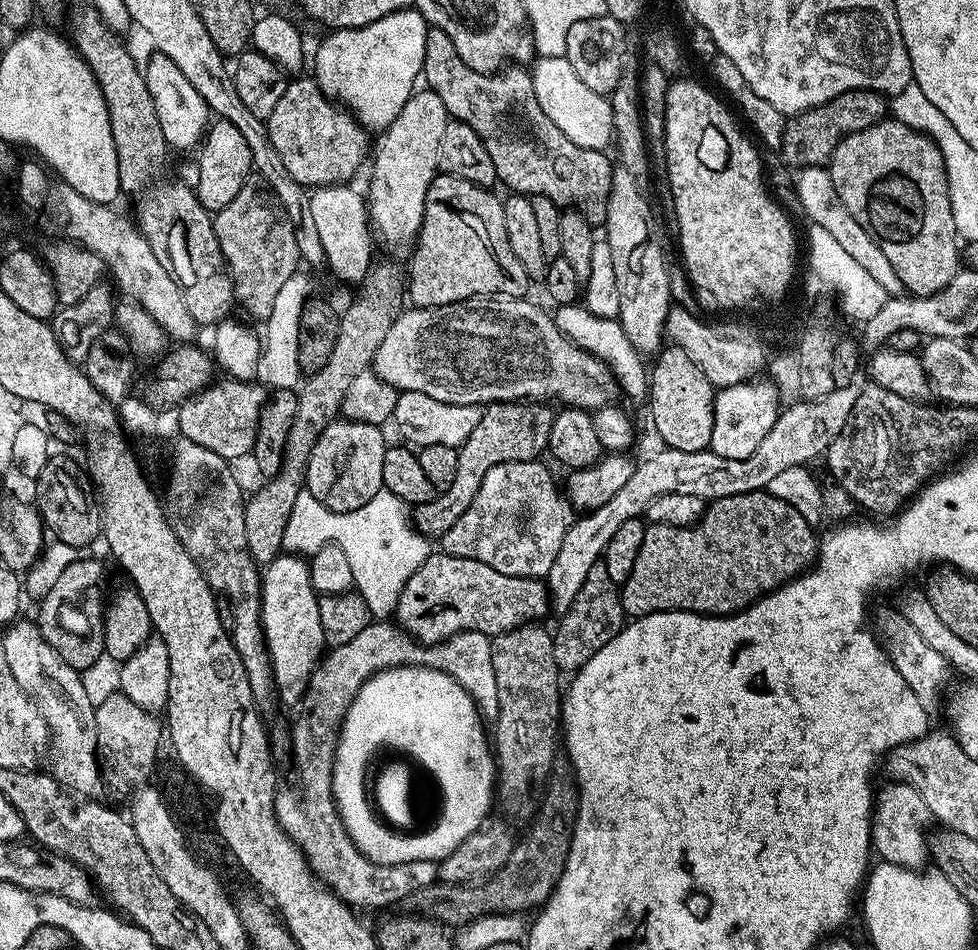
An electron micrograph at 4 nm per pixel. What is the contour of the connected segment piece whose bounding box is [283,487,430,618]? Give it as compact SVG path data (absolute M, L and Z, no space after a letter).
M381 488L366 506L358 510L335 512L314 498L307 490L300 491L286 522L283 551L288 554L311 554L324 544L333 544L346 554L350 562L355 591L366 602L373 618L388 618L395 613L398 598L410 582L410 574L426 562L430 551L429 537L417 532L405 504L388 488Z

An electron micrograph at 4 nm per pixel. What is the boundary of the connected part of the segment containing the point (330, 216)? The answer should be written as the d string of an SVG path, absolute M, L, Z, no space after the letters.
M329 184L326 188L317 188L309 195L308 205L310 206L310 218L314 218L314 226L318 230L318 238L322 242L322 250L324 251L324 258L327 267L332 267L332 272L340 280L356 280L356 282L363 281L367 272L369 272L373 258L372 258L372 240L374 244L374 236L370 231L370 221L368 219L368 206L363 195L360 196L348 184Z

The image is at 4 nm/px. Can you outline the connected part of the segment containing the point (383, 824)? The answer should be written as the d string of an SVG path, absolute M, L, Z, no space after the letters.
M401 666L398 668L385 668L368 679L367 682L358 690L358 694L352 699L352 705L348 708L348 713L344 715L344 722L340 726L340 742L336 745L336 761L332 767L332 796L336 799L336 808L340 812L342 822L346 826L346 830L350 834L350 838L358 846L358 850L366 858L370 858L375 864L405 864L406 862L418 862L419 860L441 861L454 850L458 850L458 846L462 846L462 842L466 842L466 838L470 838L472 834L477 832L479 828L484 827L489 819L488 811L492 808L492 796L494 800L494 789L498 784L498 760L494 755L493 749L490 747L490 736L484 733L485 721L480 715L480 710L476 706L472 695L463 688L463 686L454 679L453 676L446 672L440 671L439 668L430 668L427 666Z

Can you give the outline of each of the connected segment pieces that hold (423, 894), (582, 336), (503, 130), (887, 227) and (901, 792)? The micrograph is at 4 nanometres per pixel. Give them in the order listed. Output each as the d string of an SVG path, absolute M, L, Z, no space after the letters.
M557 759L552 765L548 786L544 789L540 811L528 826L530 827L528 837L513 847L510 858L503 868L496 871L496 875L474 884L437 882L422 890L414 890L414 894L403 900L403 911L417 916L427 916L429 920L435 920L446 930L459 930L483 916L498 914L515 916L543 909L566 870L566 858L570 854L579 809L580 788L576 784L576 773L567 759Z
M583 303L562 304L555 309L554 319L558 330L567 340L573 340L580 348L584 348L592 356L597 356L615 376L619 387L634 400L647 401L650 396L650 368L628 338L626 330L622 330L619 319L598 318L598 314L590 314Z
M429 27L422 76L427 87L434 94L438 94L438 98L442 98L442 106L446 106L449 117L466 122L466 126L470 126L483 138L502 186L508 186L508 190L513 193L548 197L561 208L582 213L593 226L603 225L607 221L610 186L613 185L613 161L610 162L605 151L582 148L576 142L570 141L543 113L542 106L535 97L531 73L525 67L512 64L496 73L470 70L470 66L466 66L466 62L458 58L454 42L450 42L450 38L446 38L442 30Z
M889 118L881 124L858 130L844 138L834 150L830 171L838 195L854 216L880 244L896 274L904 283L905 293L913 296L932 296L954 278L962 264L962 252L957 246L954 215L948 197L947 171L938 146L928 135L916 132L908 125Z
M888 782L892 784L886 785L881 791L877 791L873 805L873 821L872 821L872 847L879 859L888 863L900 865L910 870L921 871L927 867L930 860L928 831L926 828L931 825L932 811L923 801L918 790L914 789L912 784L900 782Z

